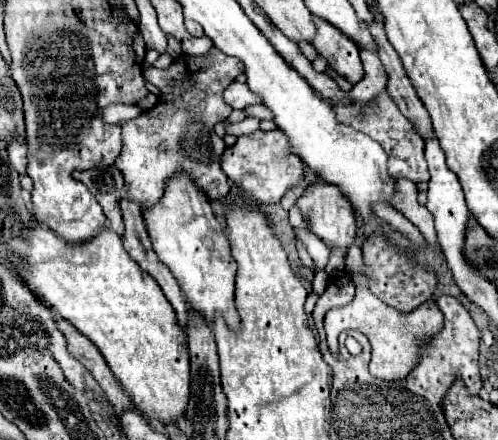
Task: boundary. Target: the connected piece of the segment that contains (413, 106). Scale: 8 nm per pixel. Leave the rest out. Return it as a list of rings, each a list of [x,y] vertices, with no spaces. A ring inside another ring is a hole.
[[[379,18],[369,22],[369,32],[373,32],[373,40],[377,40],[377,48],[381,48],[379,58],[383,62],[385,70],[387,70],[387,76],[389,76],[387,92],[397,102],[401,114],[407,116],[415,124],[417,132],[423,138],[433,136],[433,126],[431,126],[429,112],[425,110],[423,102],[415,94],[415,90],[413,90],[413,86],[411,86],[411,82],[409,82],[407,74],[405,74],[401,58],[387,40],[385,30],[383,30],[383,22]]]

